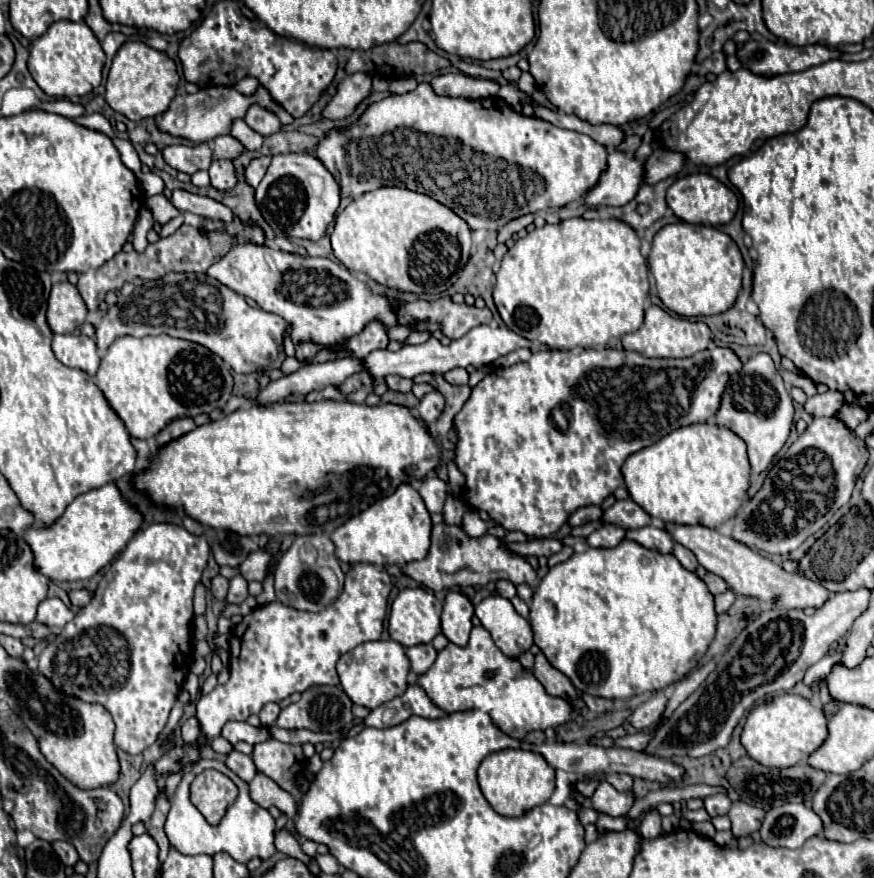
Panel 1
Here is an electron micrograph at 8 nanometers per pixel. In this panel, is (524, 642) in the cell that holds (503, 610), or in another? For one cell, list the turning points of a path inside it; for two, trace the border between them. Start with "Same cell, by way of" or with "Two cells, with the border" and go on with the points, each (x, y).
Same cell, by way of (517, 626)

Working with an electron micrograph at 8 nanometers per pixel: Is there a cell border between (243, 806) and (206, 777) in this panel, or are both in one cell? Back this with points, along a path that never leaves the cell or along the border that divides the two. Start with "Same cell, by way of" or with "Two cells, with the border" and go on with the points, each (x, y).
Two cells, with the border (219, 822), (225, 816), (227, 808), (237, 798), (238, 788), (235, 786), (235, 783), (218, 770), (204, 769), (197, 777), (194, 777), (190, 787)

